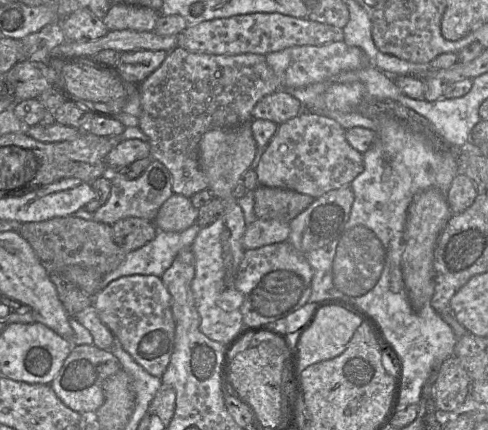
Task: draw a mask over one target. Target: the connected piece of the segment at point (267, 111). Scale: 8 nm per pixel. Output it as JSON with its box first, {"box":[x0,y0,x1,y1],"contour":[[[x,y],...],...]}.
{"box":[252,89,303,125],"contour":[[[279,89],[264,96],[252,110],[253,119],[269,120],[280,125],[303,111],[301,102],[290,95],[288,90]]]}

